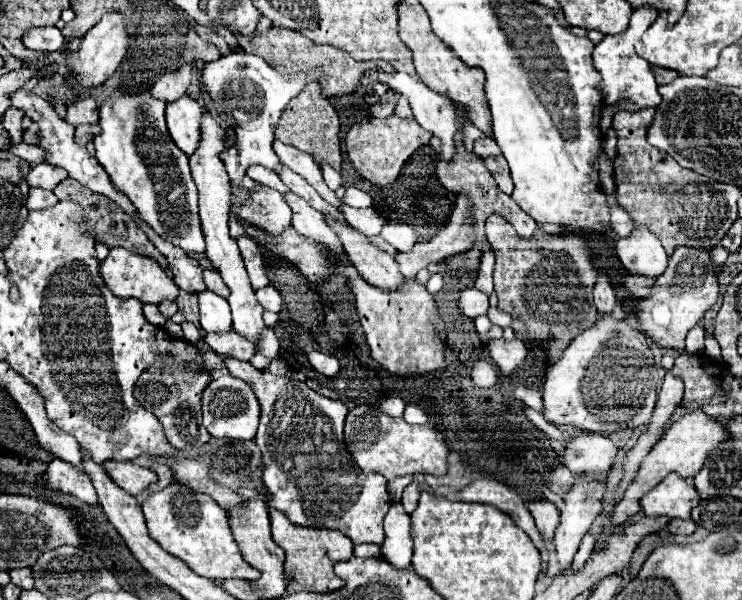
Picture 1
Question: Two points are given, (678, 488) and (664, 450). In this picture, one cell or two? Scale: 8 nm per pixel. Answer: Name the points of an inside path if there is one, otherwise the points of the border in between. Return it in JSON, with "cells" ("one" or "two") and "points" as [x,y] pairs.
{"cells":"two","points":[[641,513],[641,497],[653,487],[656,487],[667,475],[676,473],[683,477],[683,479],[691,479]]}

